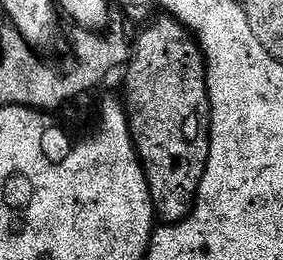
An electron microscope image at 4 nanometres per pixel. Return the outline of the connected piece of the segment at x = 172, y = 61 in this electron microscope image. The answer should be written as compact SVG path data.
M170 17L156 18L148 22L142 28L139 40L134 40L130 60L125 68L127 74L127 124L131 127L131 133L135 141L135 150L139 153L139 159L143 163L143 172L147 175L147 184L151 190L151 200L155 206L155 214L164 224L179 223L190 215L195 207L195 198L199 195L199 186L203 180L203 174L207 168L207 158L211 152L211 99L207 95L207 61L203 58L203 49L199 46L196 36L192 35L188 28Z

